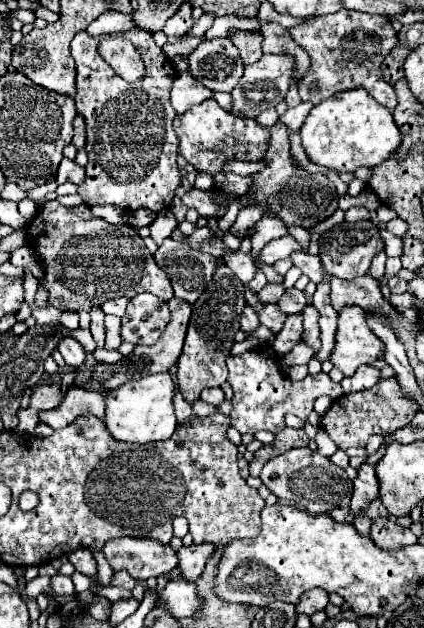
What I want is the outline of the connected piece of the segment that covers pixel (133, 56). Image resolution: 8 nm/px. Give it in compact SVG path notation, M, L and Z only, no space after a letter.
M105 39L99 43L101 57L115 69L119 77L129 83L141 81L145 75L145 65L139 51L129 41L119 39Z

